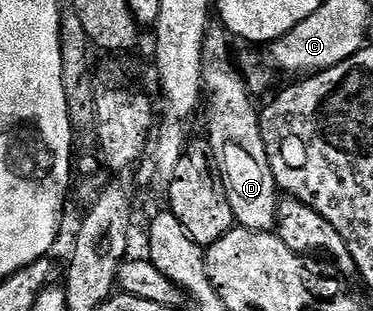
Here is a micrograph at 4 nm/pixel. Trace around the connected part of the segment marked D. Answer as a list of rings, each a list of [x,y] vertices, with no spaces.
[[[209,26],[206,37],[204,38],[204,48],[202,49],[202,77],[200,78],[200,82],[202,84],[202,95],[206,100],[206,107],[208,103],[208,132],[206,132],[206,138],[208,140],[208,144],[212,146],[212,157],[216,164],[220,186],[223,187],[224,192],[226,193],[226,201],[230,201],[233,220],[235,220],[239,226],[245,227],[248,231],[271,232],[276,225],[276,209],[278,206],[278,188],[276,186],[276,178],[270,169],[270,161],[268,160],[268,154],[266,153],[266,145],[260,136],[260,111],[258,110],[258,107],[255,107],[255,105],[252,104],[252,98],[254,98],[254,95],[246,82],[245,76],[241,74],[238,67],[235,67],[235,65],[232,64],[232,47],[228,42],[230,42],[230,36],[228,32],[224,30],[223,26]]]

